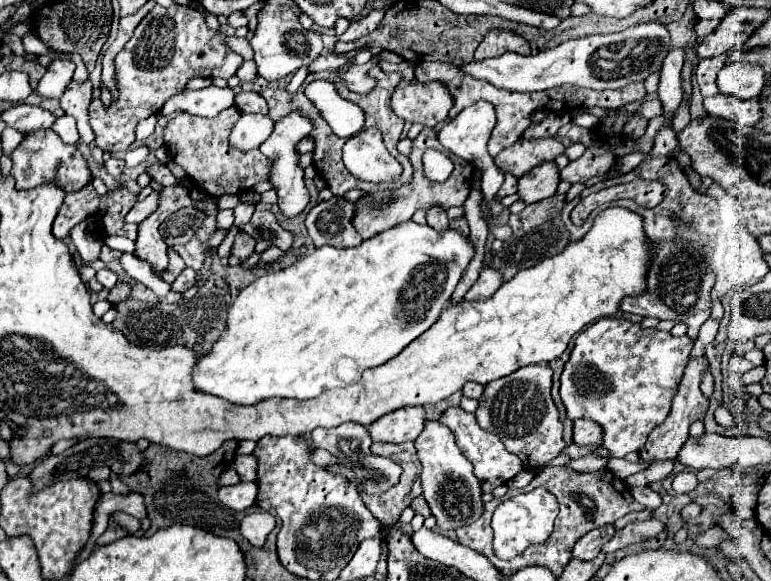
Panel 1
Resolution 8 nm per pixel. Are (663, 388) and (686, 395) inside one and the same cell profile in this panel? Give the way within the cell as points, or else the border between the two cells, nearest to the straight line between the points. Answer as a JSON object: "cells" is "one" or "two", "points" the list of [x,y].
{"cells":"two","points":[[639,452],[645,446],[649,434],[667,419],[673,398],[683,377],[684,367],[690,360]]}

